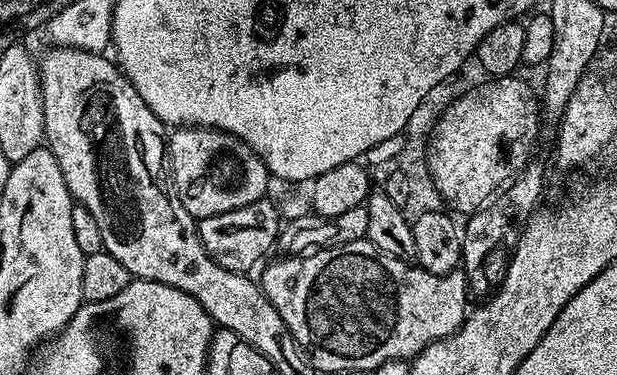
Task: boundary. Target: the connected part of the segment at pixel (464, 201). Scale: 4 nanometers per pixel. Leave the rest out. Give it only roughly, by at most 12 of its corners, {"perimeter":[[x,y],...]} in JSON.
{"perimeter":[[485,79],[433,125],[428,163],[454,214],[530,164],[543,106]]}

